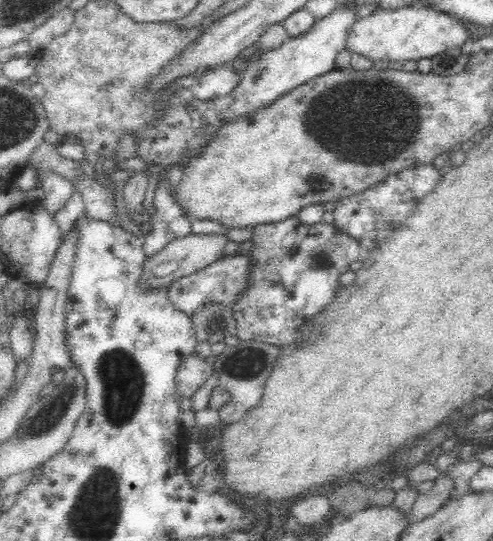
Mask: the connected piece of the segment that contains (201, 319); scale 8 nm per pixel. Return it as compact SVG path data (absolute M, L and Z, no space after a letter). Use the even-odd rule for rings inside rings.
M206 300L188 316L197 343L202 342L212 346L228 336L236 335L233 308L221 302Z

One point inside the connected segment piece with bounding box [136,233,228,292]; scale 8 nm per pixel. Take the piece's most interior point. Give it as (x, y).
(184, 256)

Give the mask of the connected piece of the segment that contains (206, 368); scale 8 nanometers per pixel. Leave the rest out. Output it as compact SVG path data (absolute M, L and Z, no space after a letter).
M194 354L182 359L175 374L174 387L178 398L191 398L213 372L211 360L199 359Z

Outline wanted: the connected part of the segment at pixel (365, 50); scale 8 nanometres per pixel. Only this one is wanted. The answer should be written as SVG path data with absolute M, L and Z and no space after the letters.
M410 3L397 10L383 10L377 8L370 16L357 19L348 32L347 47L349 52L358 52L368 55L373 60L389 61L419 61L423 58L432 58L462 48L468 38L471 38L472 30L466 26L466 21L452 13L446 12L445 8L437 5L427 5L425 8L415 8Z

